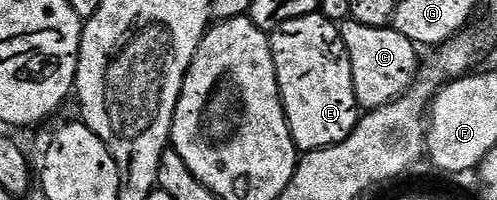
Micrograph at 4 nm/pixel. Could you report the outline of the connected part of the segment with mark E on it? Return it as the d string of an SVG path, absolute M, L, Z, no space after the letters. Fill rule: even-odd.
M309 19L287 21L272 30L269 38L277 72L277 86L281 92L281 102L285 104L285 118L289 124L291 139L302 154L314 153L317 149L343 143L343 139L351 135L359 120L355 83L351 75L351 59L341 38L341 30L332 21L317 19L314 25L311 22Z

